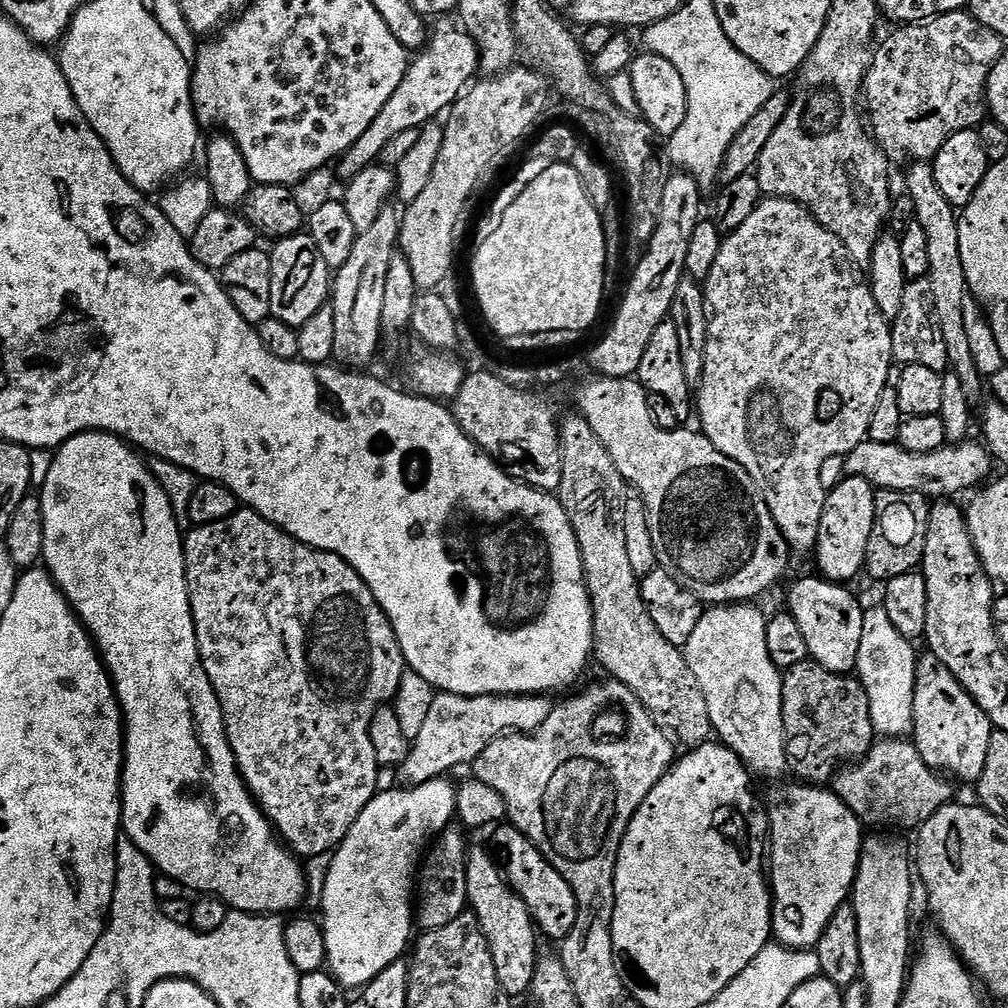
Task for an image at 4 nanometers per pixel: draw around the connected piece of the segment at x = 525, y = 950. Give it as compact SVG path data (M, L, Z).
M473 847L468 854L466 870L468 908L482 926L484 937L490 946L490 954L494 958L494 970L498 974L498 982L502 990L510 998L527 997L531 993L536 973L538 929L532 923L532 915L526 902L522 902L520 895L510 887L493 853L487 847L484 848Z

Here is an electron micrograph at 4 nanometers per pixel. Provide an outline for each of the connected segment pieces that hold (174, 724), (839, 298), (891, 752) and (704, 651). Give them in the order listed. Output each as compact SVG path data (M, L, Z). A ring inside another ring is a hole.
M79 432L74 438L55 449L52 465L44 476L44 489L38 492L44 519L44 555L42 564L52 575L52 581L62 590L68 599L72 611L80 617L88 630L100 659L104 661L112 684L116 687L116 697L120 703L120 711L124 714L124 775L122 777L122 828L127 839L133 840L147 854L148 859L161 873L164 872L172 880L193 888L196 894L207 894L223 900L229 909L238 912L255 912L257 914L295 913L304 896L308 892L308 882L301 861L282 843L276 835L272 823L264 817L264 811L244 784L240 769L236 767L236 759L224 729L224 711L214 694L214 686L210 686L210 678L202 666L202 658L198 650L198 638L194 630L194 618L188 593L188 575L184 561L184 536L171 508L170 498L166 490L155 478L151 467L144 464L145 457L133 445L112 432Z
M764 198L754 210L754 214L750 214L750 218L746 218L746 222L738 226L738 230L723 237L713 269L702 284L704 298L708 301L710 319L706 338L706 362L702 378L698 382L697 388L700 389L697 392L695 389L694 392L694 408L698 416L700 412L699 427L705 438L714 442L714 446L722 450L726 458L738 462L738 466L742 466L742 470L750 474L778 530L784 535L784 541L793 553L811 553L816 546L818 526L822 522L826 503L826 490L820 477L822 462L835 456L847 457L848 453L853 452L859 444L868 439L870 418L874 416L878 398L882 398L882 390L894 372L891 323L882 314L882 310L878 310L878 302L874 302L871 287L863 279L860 281L854 273L844 272L844 264L846 265L846 253L840 239L830 234L830 230L823 228L801 204L793 200Z
M880 738L862 759L836 773L834 791L838 799L857 816L861 825L873 824L872 828L876 830L916 830L938 810L953 803L951 783L953 781L947 775L922 762L911 739Z
M737 602L727 606L712 606L701 611L698 626L694 626L694 634L690 634L690 638L682 645L682 651L694 678L698 678L698 686L702 686L702 695L705 696L706 706L710 710L712 731L718 737L719 743L725 744L731 752L738 754L749 773L776 780L788 772L782 718L784 678L781 669L776 668L770 658L770 650L766 650L768 616L752 607L756 606L748 602Z

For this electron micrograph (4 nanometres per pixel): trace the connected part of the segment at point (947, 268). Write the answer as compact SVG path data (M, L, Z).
M916 162L908 172L908 196L912 199L912 208L916 211L914 220L921 224L926 234L927 257L930 258L929 272L926 277L934 289L934 314L942 330L942 342L946 342L948 367L962 382L962 390L971 402L983 401L986 396L986 380L981 376L978 366L974 366L974 354L970 351L970 342L966 335L966 321L962 315L962 306L969 296L966 270L962 270L962 246L958 246L960 222L957 209L942 195L942 190L934 178L931 163Z

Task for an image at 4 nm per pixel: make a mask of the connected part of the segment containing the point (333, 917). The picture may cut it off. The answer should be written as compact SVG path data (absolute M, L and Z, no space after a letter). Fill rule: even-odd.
M439 778L413 788L395 786L389 792L377 792L366 810L358 814L346 838L331 853L330 870L324 879L322 927L328 955L326 968L335 976L341 988L367 988L378 978L378 974L382 974L382 970L386 970L386 966L409 951L414 929L414 885L418 880L422 857L430 841L445 831L456 815L457 785L448 780Z

